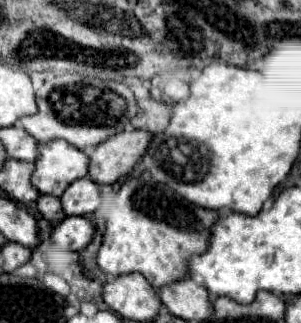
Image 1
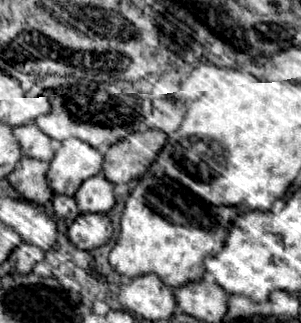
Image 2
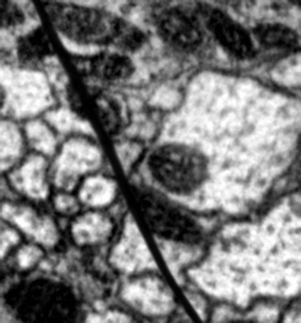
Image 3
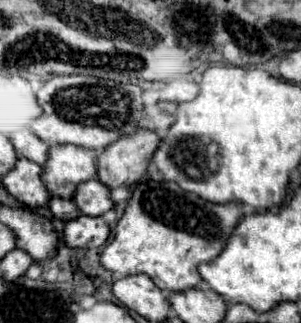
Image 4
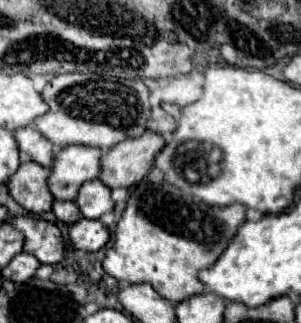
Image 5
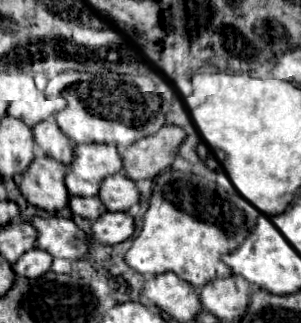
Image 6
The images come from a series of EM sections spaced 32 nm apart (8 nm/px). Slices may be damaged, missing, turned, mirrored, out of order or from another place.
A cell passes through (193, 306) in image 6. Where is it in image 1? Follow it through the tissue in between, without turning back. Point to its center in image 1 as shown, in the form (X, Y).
(133, 297)

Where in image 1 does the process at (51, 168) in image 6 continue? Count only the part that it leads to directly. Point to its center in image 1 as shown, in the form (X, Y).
(15, 178)

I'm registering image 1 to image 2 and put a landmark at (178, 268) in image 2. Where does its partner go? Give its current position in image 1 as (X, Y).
(166, 270)

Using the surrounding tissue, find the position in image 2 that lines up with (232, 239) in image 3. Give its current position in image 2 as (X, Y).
(257, 230)

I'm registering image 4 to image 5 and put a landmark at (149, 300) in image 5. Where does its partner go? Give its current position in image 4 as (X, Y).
(148, 291)

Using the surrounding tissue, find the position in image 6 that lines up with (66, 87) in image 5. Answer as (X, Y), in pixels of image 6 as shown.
(65, 85)

